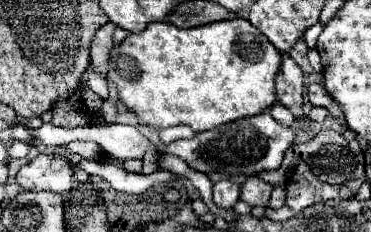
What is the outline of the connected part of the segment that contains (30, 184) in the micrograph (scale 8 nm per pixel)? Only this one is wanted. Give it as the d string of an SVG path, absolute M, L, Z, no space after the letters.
M38 155L18 171L16 181L22 191L52 191L62 195L72 189L74 173L66 157Z

